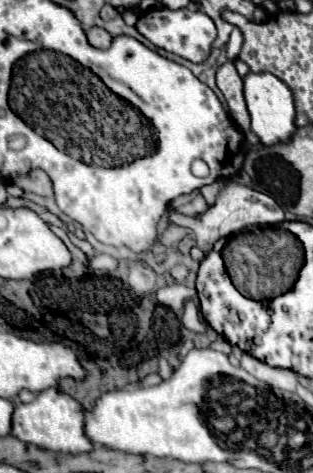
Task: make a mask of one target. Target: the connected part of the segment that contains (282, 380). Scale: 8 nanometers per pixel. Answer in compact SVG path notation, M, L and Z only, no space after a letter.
M247 352L241 356L241 368L245 368L257 380L261 380L261 382L265 382L273 388L281 388L281 390L287 390L287 392L295 392L295 388L297 388L297 374L293 370L273 368L263 360L255 360Z

